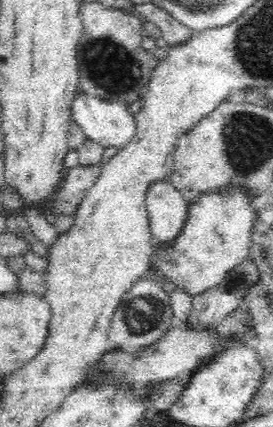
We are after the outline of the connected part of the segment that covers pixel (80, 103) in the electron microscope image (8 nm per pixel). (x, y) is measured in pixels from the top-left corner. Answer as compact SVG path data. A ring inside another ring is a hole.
M78 90L70 101L70 121L82 128L88 140L120 148L134 133L135 120L128 110L122 102L104 101Z

